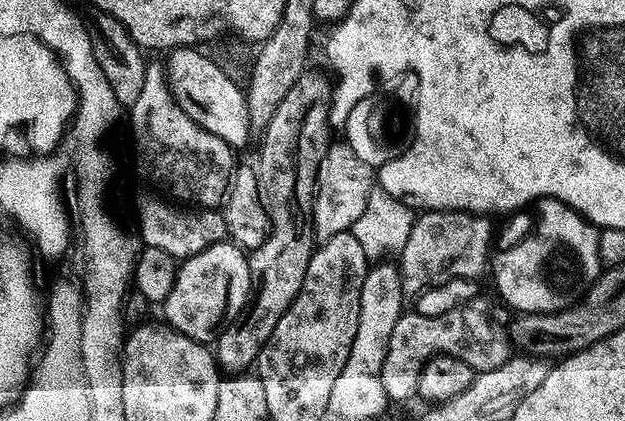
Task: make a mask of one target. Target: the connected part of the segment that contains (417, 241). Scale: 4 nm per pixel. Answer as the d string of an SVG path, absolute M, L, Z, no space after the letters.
M426 211L415 216L408 243L404 243L401 251L406 255L406 285L418 289L426 277L438 281L446 257L488 257L490 239L492 243L490 221L489 216L461 211Z

